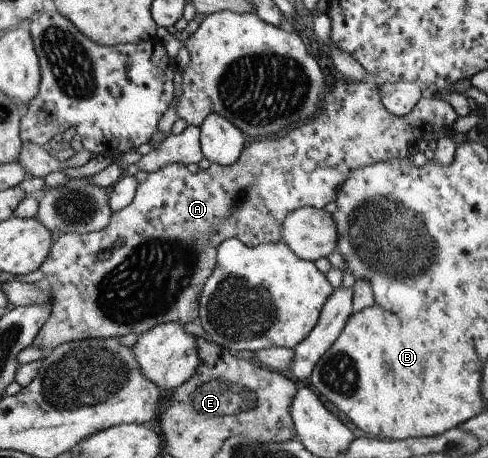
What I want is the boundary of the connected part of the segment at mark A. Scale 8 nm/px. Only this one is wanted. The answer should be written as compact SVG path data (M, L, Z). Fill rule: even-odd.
M342 79L330 80L328 90L321 96L317 114L313 115L310 119L305 119L292 129L289 128L280 138L261 137L260 139L248 140L243 145L241 154L239 154L237 160L233 161L233 164L223 166L211 163L207 169L201 169L197 173L192 174L187 170L185 165L169 163L154 173L147 173L144 182L136 185L136 191L134 192L131 202L116 213L112 212L107 226L104 226L101 230L93 231L92 233L82 235L67 233L53 238L48 255L38 266L38 269L43 272L43 283L49 287L54 302L49 318L37 331L31 345L42 348L45 352L49 352L57 345L71 341L106 339L111 337L117 339L119 336L125 334L140 335L142 332L148 331L153 325L161 323L184 325L187 324L187 322L193 322L193 320L198 317L199 293L207 277L213 270L214 264L216 263L216 248L221 242L225 239L234 238L239 239L239 242L242 242L246 247L254 247L258 244L276 243L281 238L281 227L284 223L284 218L290 212L301 207L323 209L325 204L335 202L336 188L347 180L351 171L373 163L385 162L391 159L404 159L409 156L408 151L414 141L427 134L427 132L441 132L450 129L457 118L457 113L449 106L449 103L441 98L437 98L437 96L433 98L421 97L407 114L398 117L391 114L388 110L385 110L385 107L381 104L376 84L364 82L356 83L353 81L345 82Z

